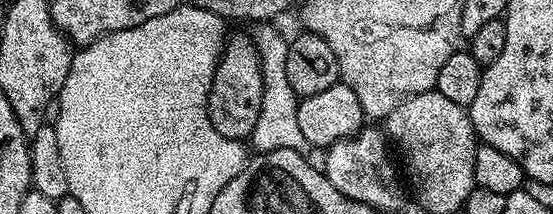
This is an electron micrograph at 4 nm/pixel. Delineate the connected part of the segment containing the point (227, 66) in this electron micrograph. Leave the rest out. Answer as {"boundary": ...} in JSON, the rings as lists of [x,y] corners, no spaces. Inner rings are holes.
{"boundary":[[[233,36],[226,42],[209,92],[209,118],[223,135],[232,141],[244,142],[249,139],[259,117],[260,104],[263,100],[264,79],[261,77],[261,62],[257,47],[246,36]]]}

